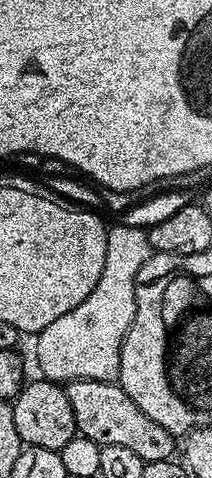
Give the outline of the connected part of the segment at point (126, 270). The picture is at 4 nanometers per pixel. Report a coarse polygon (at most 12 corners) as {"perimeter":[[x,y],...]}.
{"perimeter":[[108,228],[98,286],[35,337],[46,380],[110,380],[136,313],[143,228]]}

